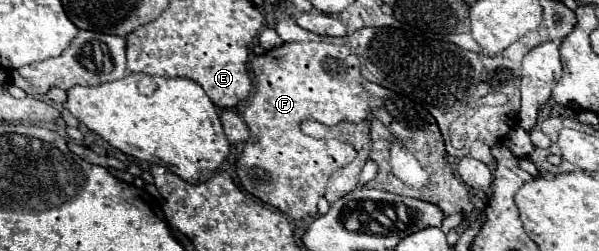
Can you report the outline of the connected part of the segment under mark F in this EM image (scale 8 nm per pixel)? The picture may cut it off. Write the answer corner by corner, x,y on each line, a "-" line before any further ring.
324,41
310,43
282,43
276,49
266,51
260,57
252,57
254,95
244,111
244,121
250,129
250,137
244,143
242,155
236,163
236,175
240,185
254,195
286,213
290,219
308,221
318,217
316,203
326,191
328,177
348,165
356,151
338,139
316,139
300,129
302,121
314,119
322,125
336,125
344,119
362,121
368,119
372,129
382,129
382,139
392,143
390,165
392,173
410,187
424,187
428,173
406,151
394,135
378,123
368,105
364,81
360,75
360,61
346,45
332,45

